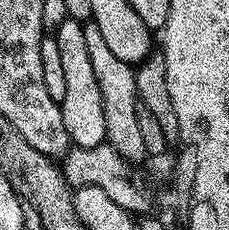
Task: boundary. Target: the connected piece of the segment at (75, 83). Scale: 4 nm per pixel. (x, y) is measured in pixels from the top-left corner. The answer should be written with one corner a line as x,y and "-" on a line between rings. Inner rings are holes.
68,19
53,30
57,50
61,53
61,67
65,78
65,98
59,101
61,122
69,130
69,138
76,148
88,148
104,143
105,112
101,110
101,92
97,78
93,75
93,66
89,59
89,49
85,47
84,21

